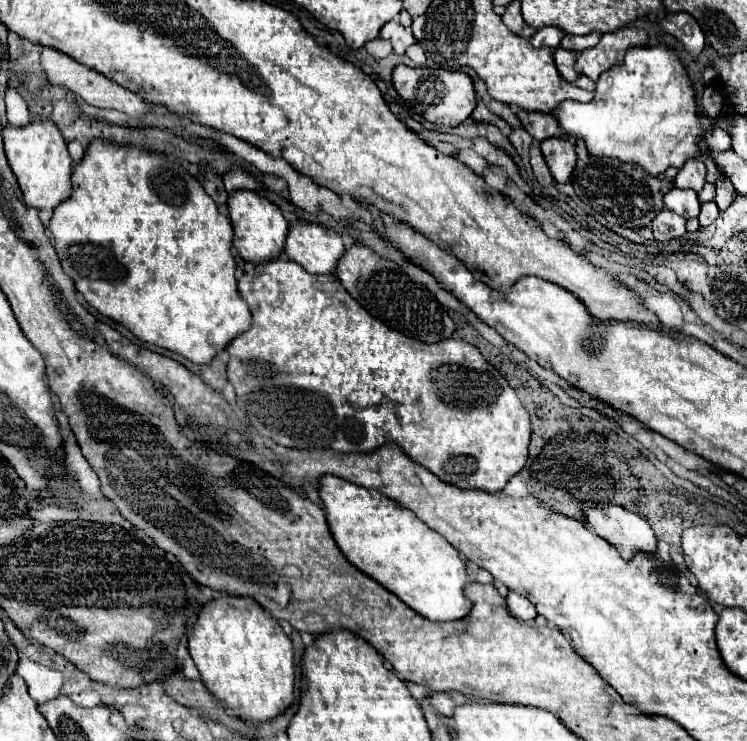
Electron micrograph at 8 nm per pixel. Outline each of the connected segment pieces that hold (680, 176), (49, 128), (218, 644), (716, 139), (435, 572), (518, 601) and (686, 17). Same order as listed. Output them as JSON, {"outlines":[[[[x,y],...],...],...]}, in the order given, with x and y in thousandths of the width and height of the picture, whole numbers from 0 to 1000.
{"outlines":[[[[922,213],[914,227],[909,227],[901,248],[906,254],[925,254],[930,259],[938,259],[941,248],[944,248],[944,221],[941,219],[930,219],[928,213]]],[[[47,159],[31,173],[9,170],[4,175],[4,189],[12,224],[23,238],[36,278],[50,283],[74,283],[82,273],[95,267],[95,235],[100,219],[90,205],[90,192],[68,162]]],[[[296,802],[293,810],[277,815],[277,823],[266,829],[258,856],[253,858],[253,883],[269,907],[269,918],[274,928],[299,950],[299,955],[315,972],[325,972],[333,977],[363,974],[376,966],[395,947],[395,893],[392,893],[392,869],[387,858],[376,850],[373,839],[333,807]]],[[[954,173],[944,181],[944,192],[952,202],[952,208],[963,208],[963,205],[973,205],[979,200],[979,186],[968,173]]],[[[432,642],[427,669],[435,683],[438,704],[446,718],[446,726],[462,753],[478,764],[491,777],[502,780],[521,799],[526,799],[534,810],[539,810],[548,821],[574,837],[617,837],[631,826],[631,810],[622,804],[620,794],[625,788],[622,756],[612,740],[606,740],[588,718],[564,704],[556,691],[537,683],[534,677],[513,669],[505,661],[491,661],[478,653],[470,653],[451,642]]],[[[681,799],[679,802],[679,818],[681,818],[681,826],[697,837],[711,837],[719,831],[719,823],[716,818],[697,802],[692,799]]],[[[920,16],[896,19],[896,24],[890,30],[893,30],[893,43],[914,59],[914,67],[925,78],[933,78],[941,70],[944,49],[941,49],[936,32],[930,30],[930,24],[925,24],[925,19],[920,19]]]]}

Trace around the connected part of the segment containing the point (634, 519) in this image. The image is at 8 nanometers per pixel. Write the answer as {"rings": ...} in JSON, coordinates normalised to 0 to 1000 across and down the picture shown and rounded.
{"rings":[[[818,680],[818,683],[810,683],[810,686],[788,686],[788,683],[783,683],[780,696],[783,696],[783,707],[797,721],[802,721],[805,726],[813,726],[815,731],[823,731],[823,737],[829,737],[829,742],[834,742],[834,748],[839,748],[839,753],[845,753],[845,748],[850,748],[850,742],[855,742],[855,745],[877,745],[880,726],[877,726],[871,710],[855,694],[842,691],[834,683]]]}

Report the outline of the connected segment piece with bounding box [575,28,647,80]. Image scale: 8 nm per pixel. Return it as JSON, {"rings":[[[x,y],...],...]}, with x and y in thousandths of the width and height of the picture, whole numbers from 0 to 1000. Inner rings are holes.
{"rings":[[[831,38],[826,43],[807,46],[802,59],[780,67],[770,84],[770,94],[791,108],[799,108],[805,97],[834,81],[834,73],[842,62],[863,62],[866,43],[855,38]]]}

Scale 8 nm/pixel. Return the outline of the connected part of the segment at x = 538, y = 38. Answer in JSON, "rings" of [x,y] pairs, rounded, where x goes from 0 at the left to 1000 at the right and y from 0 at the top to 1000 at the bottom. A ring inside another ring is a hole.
{"rings":[[[732,35],[732,38],[724,38],[724,40],[719,40],[719,43],[711,49],[711,54],[708,54],[708,57],[711,57],[716,65],[722,65],[722,62],[746,65],[754,49],[756,49],[756,43],[754,43],[754,40],[748,40],[748,38],[740,38],[740,35]]]}

